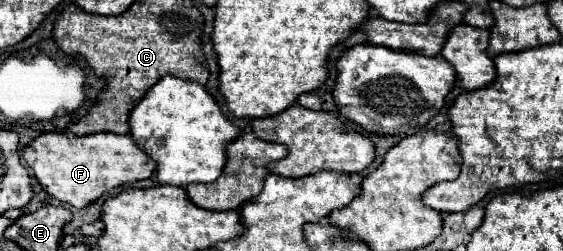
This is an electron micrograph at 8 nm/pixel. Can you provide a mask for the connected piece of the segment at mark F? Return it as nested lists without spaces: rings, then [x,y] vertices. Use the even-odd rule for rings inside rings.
[[[43,133],[25,147],[23,157],[49,195],[77,209],[87,207],[111,189],[149,179],[155,173],[155,161],[133,143],[131,135],[97,133],[89,137],[69,137],[65,133]]]

